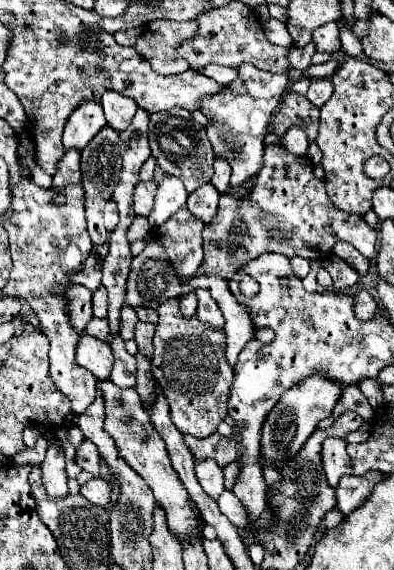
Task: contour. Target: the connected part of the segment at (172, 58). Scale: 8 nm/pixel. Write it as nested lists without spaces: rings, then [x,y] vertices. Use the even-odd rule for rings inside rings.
[[[154,20],[147,25],[135,27],[135,29],[125,29],[125,31],[117,31],[115,33],[115,41],[119,45],[127,45],[133,47],[151,67],[153,71],[161,73],[161,75],[173,75],[173,73],[183,73],[189,69],[189,63],[185,63],[185,59],[181,59],[175,51],[177,43],[193,37],[197,33],[197,23],[195,21],[173,21],[173,20]]]

